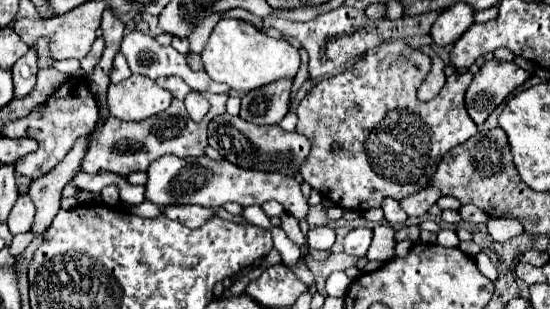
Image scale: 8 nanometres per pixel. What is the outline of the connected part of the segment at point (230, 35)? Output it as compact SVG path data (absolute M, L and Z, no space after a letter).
M220 20L214 26L200 58L204 62L204 70L212 80L224 82L230 86L230 90L244 94L284 78L294 80L300 68L300 54L292 44L270 38L242 20Z

